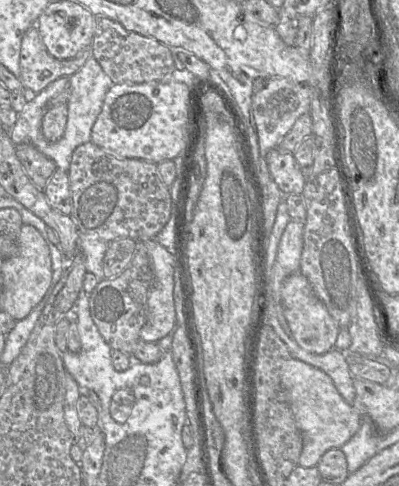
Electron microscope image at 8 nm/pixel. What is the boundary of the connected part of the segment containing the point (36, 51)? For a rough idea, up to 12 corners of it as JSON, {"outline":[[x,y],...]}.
{"outline":[[37,26],[23,36],[20,81],[36,95],[86,63],[52,57]]}

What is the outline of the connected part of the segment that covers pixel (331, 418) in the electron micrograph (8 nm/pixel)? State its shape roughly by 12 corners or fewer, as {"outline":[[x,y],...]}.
{"outline":[[291,358],[281,384],[298,465],[349,441],[360,414],[322,370]]}

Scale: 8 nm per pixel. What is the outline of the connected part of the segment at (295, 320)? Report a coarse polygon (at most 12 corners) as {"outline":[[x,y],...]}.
{"outline":[[300,273],[281,291],[283,315],[304,350],[335,348],[340,327]]}

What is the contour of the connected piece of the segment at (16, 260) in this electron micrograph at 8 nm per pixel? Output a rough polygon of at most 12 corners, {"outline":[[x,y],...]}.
{"outline":[[22,225],[2,264],[2,311],[22,320],[52,280],[50,249]]}

